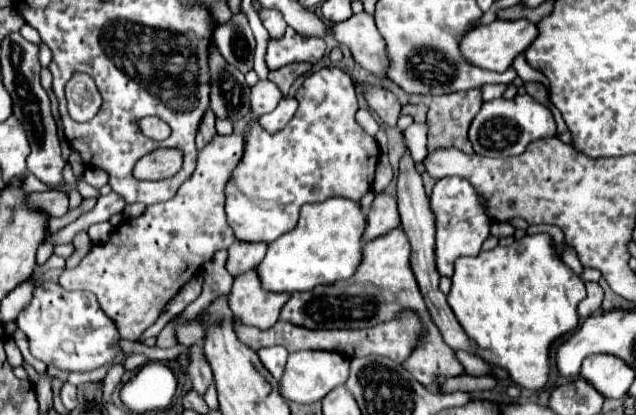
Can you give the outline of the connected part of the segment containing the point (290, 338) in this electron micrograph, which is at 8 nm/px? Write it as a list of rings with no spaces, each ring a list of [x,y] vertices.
[[[399,311],[397,319],[391,319],[389,323],[379,323],[377,327],[369,329],[303,329],[295,327],[291,323],[275,323],[271,329],[257,329],[257,327],[247,327],[241,325],[241,321],[235,317],[235,331],[243,343],[247,343],[251,349],[261,349],[261,347],[271,347],[271,345],[283,345],[287,347],[289,353],[301,351],[301,349],[325,349],[325,351],[337,351],[349,359],[353,357],[365,357],[365,355],[385,355],[393,359],[395,363],[403,363],[411,353],[417,343],[421,343],[421,335],[425,335],[425,325],[421,323],[421,317],[415,311]]]

